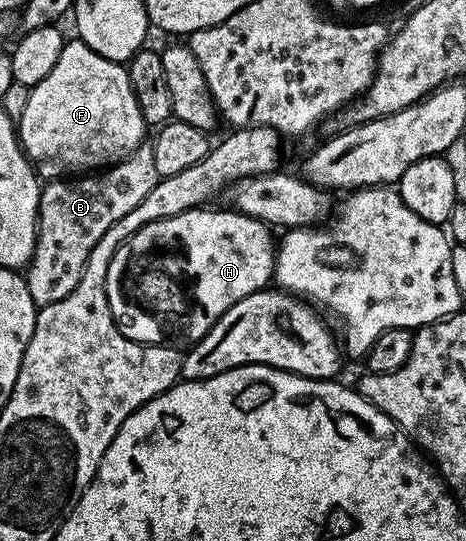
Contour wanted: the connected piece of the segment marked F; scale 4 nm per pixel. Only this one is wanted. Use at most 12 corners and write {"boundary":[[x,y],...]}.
{"boundary":[[80,40],[30,87],[19,145],[43,180],[113,166],[149,124],[126,65]]}

